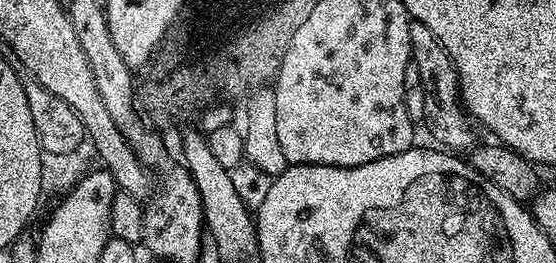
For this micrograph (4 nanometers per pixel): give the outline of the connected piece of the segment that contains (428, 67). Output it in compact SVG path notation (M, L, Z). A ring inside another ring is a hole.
M412 21L409 28L409 44L411 45L411 65L417 68L421 76L421 88L425 88L425 126L431 129L431 134L436 138L438 145L448 152L470 151L476 145L476 123L470 114L463 109L463 100L459 97L459 77L455 71L453 60L449 52L433 36L433 31L425 28L425 24Z

